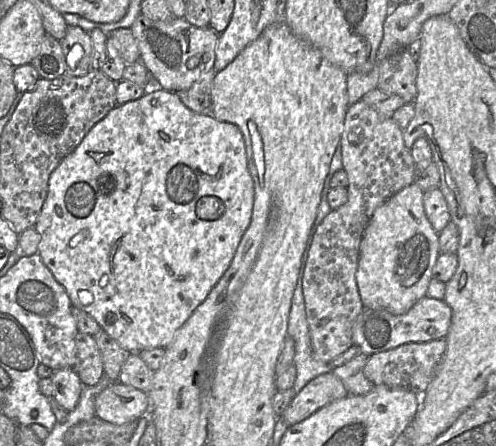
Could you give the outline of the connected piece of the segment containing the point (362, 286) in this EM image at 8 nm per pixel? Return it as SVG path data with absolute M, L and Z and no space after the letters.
M411 183L376 208L370 218L361 243L356 271L356 283L365 308L385 310L394 315L407 313L415 303L427 296L432 271L439 256L439 233L429 222L423 204L424 191Z

